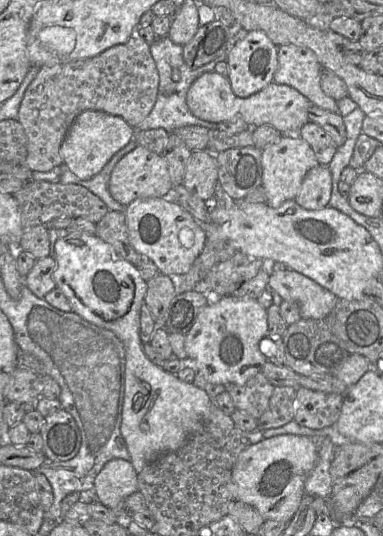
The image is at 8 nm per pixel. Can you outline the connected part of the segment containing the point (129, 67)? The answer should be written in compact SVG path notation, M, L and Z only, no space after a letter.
M132 35L128 41L124 44L119 44L110 47L109 49L105 50L101 54L94 56L92 58L77 60L69 63L63 64L54 64L54 65L44 65L41 66L38 70L36 77L30 83L28 88L25 91L24 97L21 101L17 121L21 123L26 133L28 139L28 146L27 146L27 156L24 161L24 167L29 169L32 172L46 172L53 169L55 166L60 166L63 164L63 159L60 154L60 148L62 142L64 141L68 130L76 117L86 110L94 110L104 112L110 115L115 115L123 118L131 127L137 127L151 112L158 95L159 89L159 74L155 65L155 61L150 52L150 45L143 41L139 36Z

